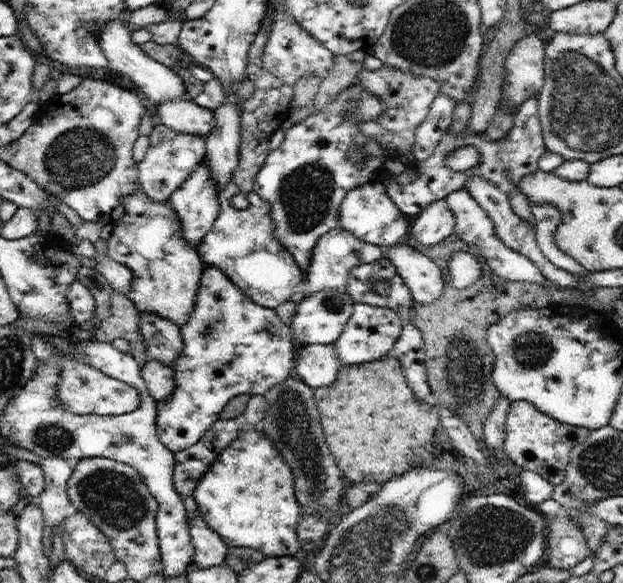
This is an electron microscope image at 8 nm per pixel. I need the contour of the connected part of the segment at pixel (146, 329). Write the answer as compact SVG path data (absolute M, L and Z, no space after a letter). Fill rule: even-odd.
M140 311L140 336L146 344L146 354L174 368L184 342L176 323L160 317L158 313Z

